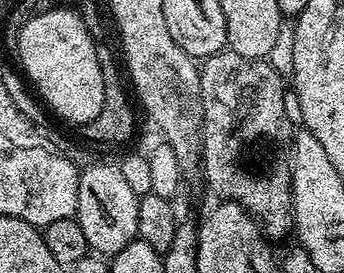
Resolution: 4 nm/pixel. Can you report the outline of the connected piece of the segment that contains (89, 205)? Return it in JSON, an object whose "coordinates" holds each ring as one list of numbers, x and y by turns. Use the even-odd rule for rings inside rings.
{"coordinates":[[117,164,90,165,83,168,78,175,78,211,76,219,80,223,80,231,84,231,87,246,95,254,113,255,128,247,128,243,136,240,136,211,138,196,132,192,124,175,120,175]]}

